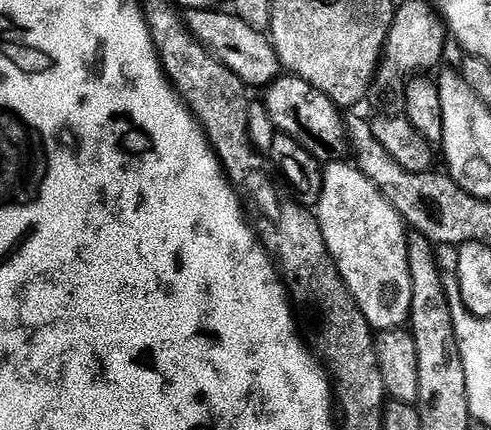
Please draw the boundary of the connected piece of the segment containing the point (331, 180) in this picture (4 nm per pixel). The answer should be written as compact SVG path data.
M346 161L330 163L323 172L323 191L319 197L319 205L317 207L317 217L319 219L319 227L325 236L325 244L329 248L329 252L333 256L333 260L339 269L339 275L343 277L344 284L347 285L347 291L355 297L355 303L361 308L361 312L365 316L365 320L371 325L372 330L382 332L384 330L398 330L408 325L411 316L411 305L413 304L413 288L411 287L411 277L409 276L409 256L407 255L407 235L408 227L396 210L389 204L389 200L377 189L366 176L359 171L359 167L354 164L348 164Z

